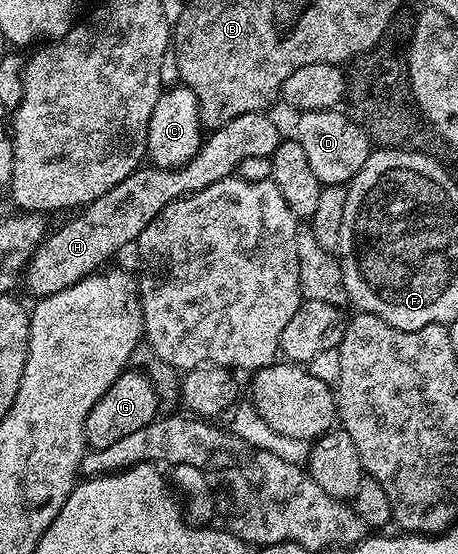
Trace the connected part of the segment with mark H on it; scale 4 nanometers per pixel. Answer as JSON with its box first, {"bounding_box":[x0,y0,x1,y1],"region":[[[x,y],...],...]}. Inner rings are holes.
{"bounding_box":[23,111,282,300],"region":[[[255,111],[254,113],[242,113],[242,117],[234,117],[234,121],[215,128],[209,134],[212,136],[209,139],[207,136],[203,140],[198,153],[194,157],[190,157],[190,161],[186,161],[186,165],[181,167],[153,167],[151,165],[137,167],[134,173],[130,173],[130,177],[118,181],[118,185],[114,185],[114,189],[102,193],[102,197],[98,197],[88,204],[83,208],[82,213],[73,214],[76,216],[69,223],[62,224],[57,231],[55,228],[36,247],[36,252],[30,257],[24,270],[23,290],[28,290],[32,294],[33,300],[38,300],[50,297],[54,293],[62,293],[62,289],[70,289],[70,285],[82,281],[86,276],[97,274],[107,264],[104,262],[114,258],[123,247],[131,248],[135,244],[136,238],[142,233],[142,229],[146,229],[146,225],[150,225],[150,221],[154,221],[154,217],[158,217],[158,213],[162,213],[162,209],[166,209],[166,205],[170,205],[170,201],[178,201],[182,197],[193,195],[214,185],[214,181],[229,178],[235,172],[232,171],[235,167],[243,165],[244,159],[267,160],[274,153],[274,149],[278,149],[282,138],[282,132],[276,128],[276,123],[270,116],[271,114]]]}

